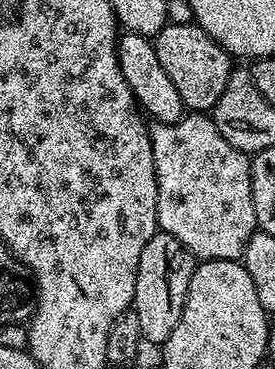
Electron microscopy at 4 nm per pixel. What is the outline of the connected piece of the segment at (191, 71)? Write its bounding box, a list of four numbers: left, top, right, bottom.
[153,20,227,111]

